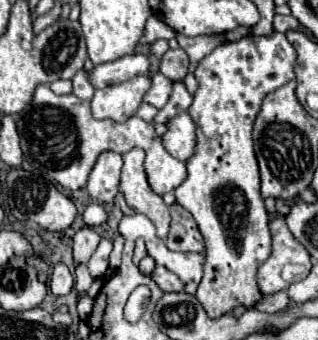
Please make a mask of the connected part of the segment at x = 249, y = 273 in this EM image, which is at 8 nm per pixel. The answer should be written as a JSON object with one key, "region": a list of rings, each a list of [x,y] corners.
{"region":[[[274,31],[268,37],[248,35],[238,41],[218,45],[210,55],[200,59],[194,69],[198,89],[188,113],[196,125],[196,145],[194,153],[186,161],[188,175],[184,183],[174,189],[174,195],[176,201],[192,213],[200,233],[206,239],[204,277],[196,289],[196,299],[210,317],[232,313],[236,305],[252,307],[260,299],[256,269],[268,259],[272,241],[268,229],[268,211],[264,207],[264,199],[260,197],[260,173],[252,145],[252,121],[260,111],[262,99],[294,79],[294,63],[296,49],[292,43],[288,43],[284,33]]]}

